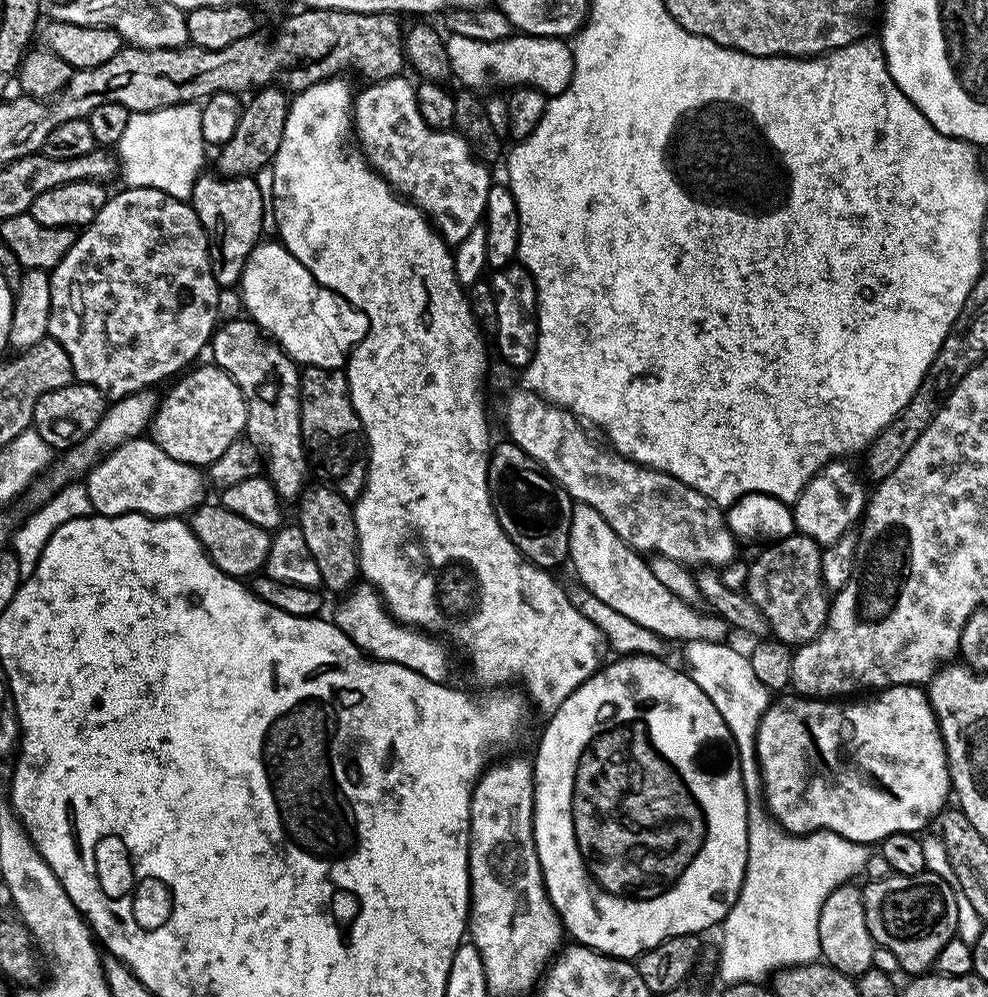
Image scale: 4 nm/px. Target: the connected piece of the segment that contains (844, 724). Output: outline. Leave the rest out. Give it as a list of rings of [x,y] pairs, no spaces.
[[[899,684],[877,691],[873,700],[860,700],[857,704],[788,695],[769,703],[756,735],[764,802],[772,819],[785,832],[833,832],[850,842],[876,846],[895,832],[923,833],[923,828],[944,811],[952,788],[948,755],[923,687]]]

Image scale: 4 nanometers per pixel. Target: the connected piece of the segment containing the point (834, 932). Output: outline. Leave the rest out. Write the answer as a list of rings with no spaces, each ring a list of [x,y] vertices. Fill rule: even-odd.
[[[849,882],[837,886],[830,898],[822,902],[822,910],[818,914],[818,942],[823,963],[853,978],[873,967],[875,960],[872,959],[878,951],[878,945],[870,934],[870,926],[866,926],[864,893],[854,885]]]

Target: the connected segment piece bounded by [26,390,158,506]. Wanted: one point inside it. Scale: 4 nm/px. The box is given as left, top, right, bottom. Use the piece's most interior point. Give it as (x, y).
(127, 419)

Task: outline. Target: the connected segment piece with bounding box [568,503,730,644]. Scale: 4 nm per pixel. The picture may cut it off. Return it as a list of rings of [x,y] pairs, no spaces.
[[[575,503],[572,507],[568,557],[579,578],[577,581],[588,592],[606,606],[617,610],[623,617],[630,618],[646,630],[653,630],[665,640],[680,640],[679,642],[685,644],[690,641],[722,642],[727,639],[726,634],[730,629],[723,619],[715,614],[706,616],[698,612],[699,609],[666,589],[654,577],[651,565],[641,553],[635,552],[624,543],[610,528],[606,518],[585,503]]]

